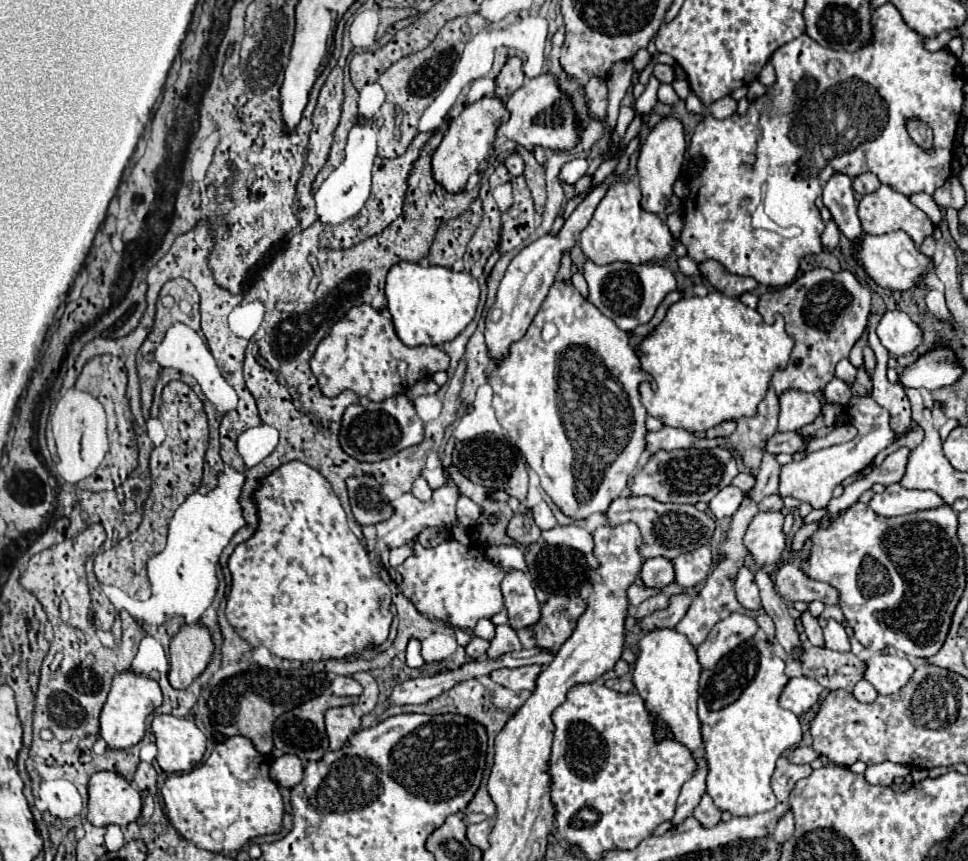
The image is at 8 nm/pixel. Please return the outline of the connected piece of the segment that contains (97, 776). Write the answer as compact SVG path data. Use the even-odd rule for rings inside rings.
M97 771L89 779L87 819L93 825L127 825L141 813L141 795L121 773Z

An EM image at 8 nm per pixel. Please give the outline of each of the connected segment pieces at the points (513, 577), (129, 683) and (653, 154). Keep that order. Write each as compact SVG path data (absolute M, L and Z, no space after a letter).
M511 569L501 583L501 591L513 629L527 629L539 619L541 605L535 597L531 581L525 577L523 571Z
M131 669L121 671L113 677L107 703L101 711L101 731L99 735L107 741L107 747L127 749L139 743L145 735L145 719L163 703L161 687L155 679L133 673Z
M673 115L663 117L663 119L651 129L651 133L647 135L647 139L645 139L643 147L641 147L639 163L637 163L637 169L639 169L639 187L641 187L641 193L643 193L641 207L643 207L645 211L663 215L665 203L667 203L669 195L673 193L673 183L675 183L675 179L679 177L679 173L681 173L685 149L687 149L687 143L685 143L683 125L681 125L681 121L679 121L677 117L673 117Z

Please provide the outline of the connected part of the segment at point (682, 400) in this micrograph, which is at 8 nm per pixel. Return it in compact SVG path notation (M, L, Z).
M709 291L707 297L681 299L669 307L661 325L641 343L641 367L651 373L657 383L655 391L651 391L647 383L641 385L641 403L647 413L661 419L663 425L691 433L703 433L725 421L753 417L769 389L775 369L785 369L791 349L793 339L785 333L783 321L767 325L757 309L749 309L739 299L725 297L719 291Z

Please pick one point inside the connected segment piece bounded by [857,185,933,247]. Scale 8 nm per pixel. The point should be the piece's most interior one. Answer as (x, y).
(884, 210)

